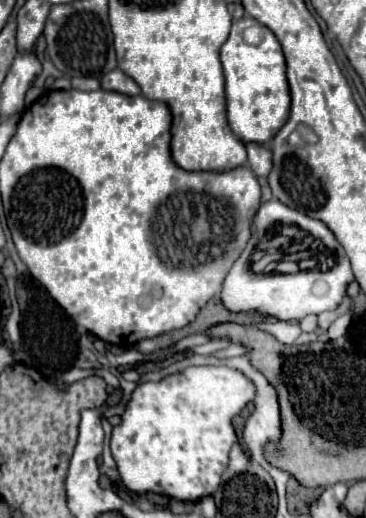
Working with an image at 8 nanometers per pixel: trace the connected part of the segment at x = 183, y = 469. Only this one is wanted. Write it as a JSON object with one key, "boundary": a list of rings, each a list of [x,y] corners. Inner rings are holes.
{"boundary":[[[193,365],[161,381],[139,383],[125,405],[121,423],[113,427],[111,455],[125,487],[134,493],[149,491],[177,501],[199,501],[213,495],[221,485],[221,475],[229,465],[229,451],[237,443],[233,419],[255,397],[255,385],[239,369],[217,365]]]}

